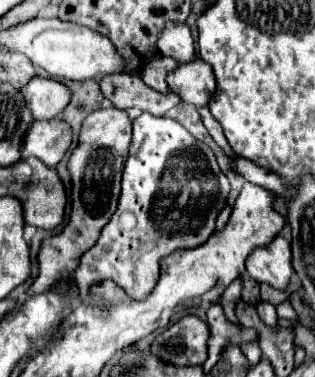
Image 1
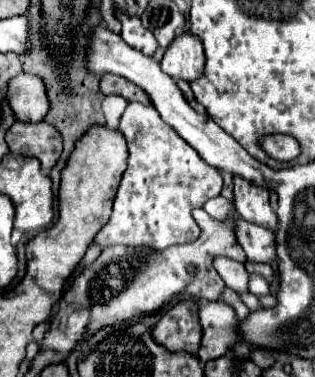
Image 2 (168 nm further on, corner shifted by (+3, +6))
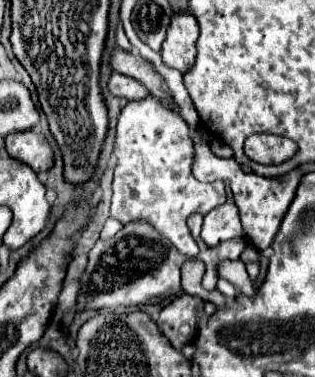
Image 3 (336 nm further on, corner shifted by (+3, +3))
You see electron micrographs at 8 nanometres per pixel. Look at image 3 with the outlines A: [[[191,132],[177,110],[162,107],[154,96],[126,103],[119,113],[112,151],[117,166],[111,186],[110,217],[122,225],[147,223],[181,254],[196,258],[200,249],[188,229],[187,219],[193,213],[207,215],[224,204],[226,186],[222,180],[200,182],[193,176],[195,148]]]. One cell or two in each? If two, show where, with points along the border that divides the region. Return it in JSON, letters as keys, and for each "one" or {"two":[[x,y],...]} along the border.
{"A":"one"}

